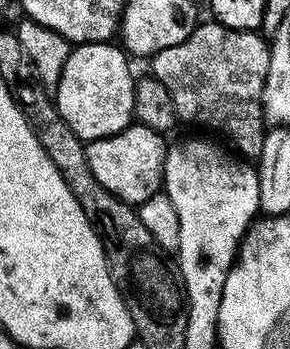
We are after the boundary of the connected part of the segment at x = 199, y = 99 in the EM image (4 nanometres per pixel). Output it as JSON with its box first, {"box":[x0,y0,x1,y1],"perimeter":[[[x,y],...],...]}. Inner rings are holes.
{"box":[150,21,270,161],"perimeter":[[[207,21],[208,23],[201,22],[190,33],[190,37],[186,37],[186,41],[182,41],[178,45],[170,45],[170,49],[162,49],[157,55],[151,56],[150,63],[152,63],[152,71],[150,71],[151,78],[157,79],[158,82],[166,88],[170,93],[170,101],[174,101],[174,109],[176,110],[177,120],[183,121],[184,119],[188,123],[192,123],[197,119],[204,127],[209,127],[212,131],[221,131],[226,138],[227,142],[231,144],[233,148],[245,160],[256,161],[259,160],[262,153],[262,145],[264,144],[264,137],[266,134],[266,120],[264,117],[264,109],[261,103],[262,88],[264,85],[264,73],[270,69],[270,43],[263,34],[255,31],[235,31],[229,27],[224,27],[220,23],[215,21]]]}

